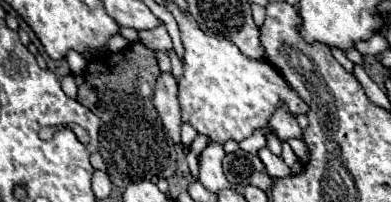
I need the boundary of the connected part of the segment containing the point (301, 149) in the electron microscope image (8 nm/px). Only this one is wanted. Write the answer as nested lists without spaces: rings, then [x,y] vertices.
[[[300,139],[288,141],[288,143],[290,143],[290,147],[294,149],[294,153],[300,157],[300,161],[302,161],[302,163],[308,163],[308,157],[310,157],[310,149],[308,149],[308,145],[306,145],[304,141],[300,141]]]

